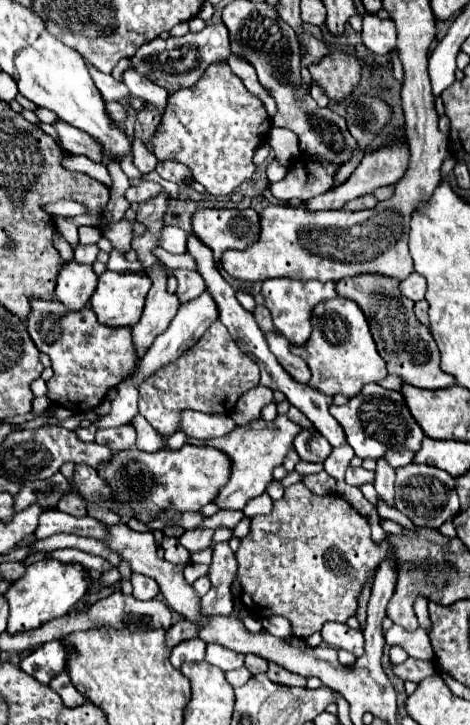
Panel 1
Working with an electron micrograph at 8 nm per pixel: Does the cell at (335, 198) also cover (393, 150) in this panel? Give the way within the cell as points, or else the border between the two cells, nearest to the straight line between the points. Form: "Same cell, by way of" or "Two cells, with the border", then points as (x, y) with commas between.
Same cell, by way of (371, 183)

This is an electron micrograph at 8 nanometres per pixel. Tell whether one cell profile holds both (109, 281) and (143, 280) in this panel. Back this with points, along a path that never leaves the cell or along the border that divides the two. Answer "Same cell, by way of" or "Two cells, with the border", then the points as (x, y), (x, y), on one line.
Same cell, by way of (126, 282)

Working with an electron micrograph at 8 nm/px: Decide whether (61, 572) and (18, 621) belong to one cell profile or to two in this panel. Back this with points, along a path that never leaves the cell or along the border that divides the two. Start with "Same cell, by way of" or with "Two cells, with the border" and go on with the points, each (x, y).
Same cell, by way of (43, 596)

